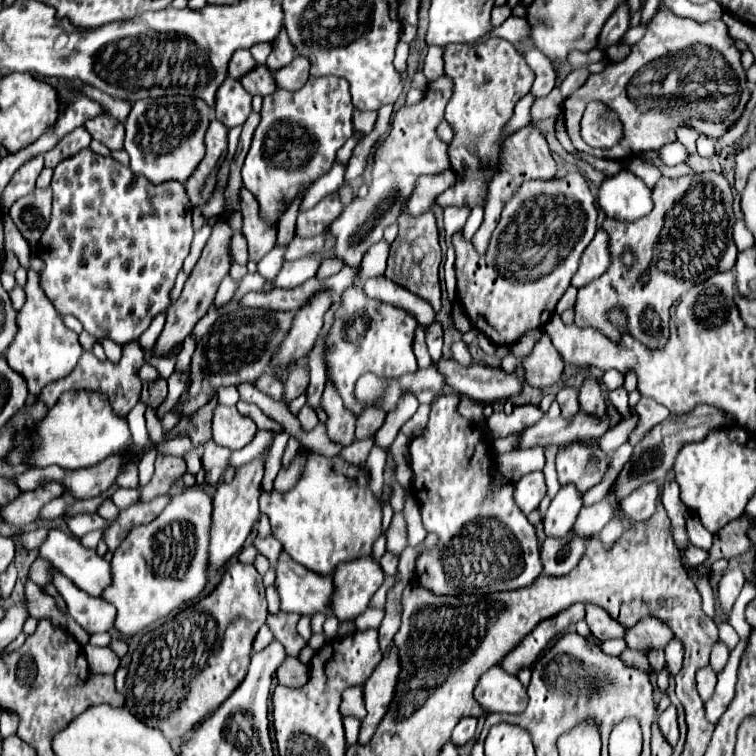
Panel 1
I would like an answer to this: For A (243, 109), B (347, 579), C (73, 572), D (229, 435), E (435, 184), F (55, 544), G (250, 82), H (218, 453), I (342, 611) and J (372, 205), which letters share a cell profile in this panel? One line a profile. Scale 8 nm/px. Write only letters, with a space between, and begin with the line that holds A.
A
B I
C F
D
E
G
H
J

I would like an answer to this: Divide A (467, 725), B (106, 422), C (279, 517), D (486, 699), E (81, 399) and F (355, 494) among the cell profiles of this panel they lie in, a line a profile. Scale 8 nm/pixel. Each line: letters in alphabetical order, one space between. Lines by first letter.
A
B E
C F
D

